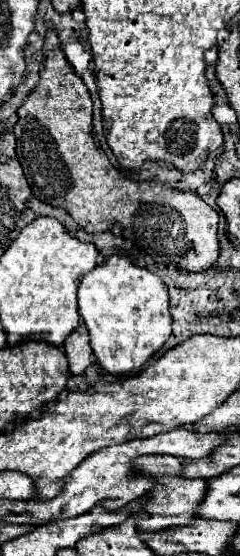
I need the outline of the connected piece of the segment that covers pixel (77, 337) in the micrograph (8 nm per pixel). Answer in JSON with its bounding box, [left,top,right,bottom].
[64,325,92,375]

